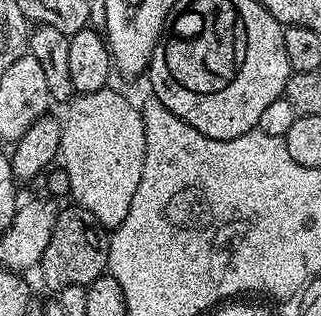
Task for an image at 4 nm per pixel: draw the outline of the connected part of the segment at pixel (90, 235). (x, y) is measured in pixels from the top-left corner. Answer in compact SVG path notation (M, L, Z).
M71 204L71 207L60 209L54 225L53 234L46 245L41 271L43 282L52 292L58 292L70 286L89 285L102 274L108 273L109 234L102 224L95 219L93 212L84 206Z

